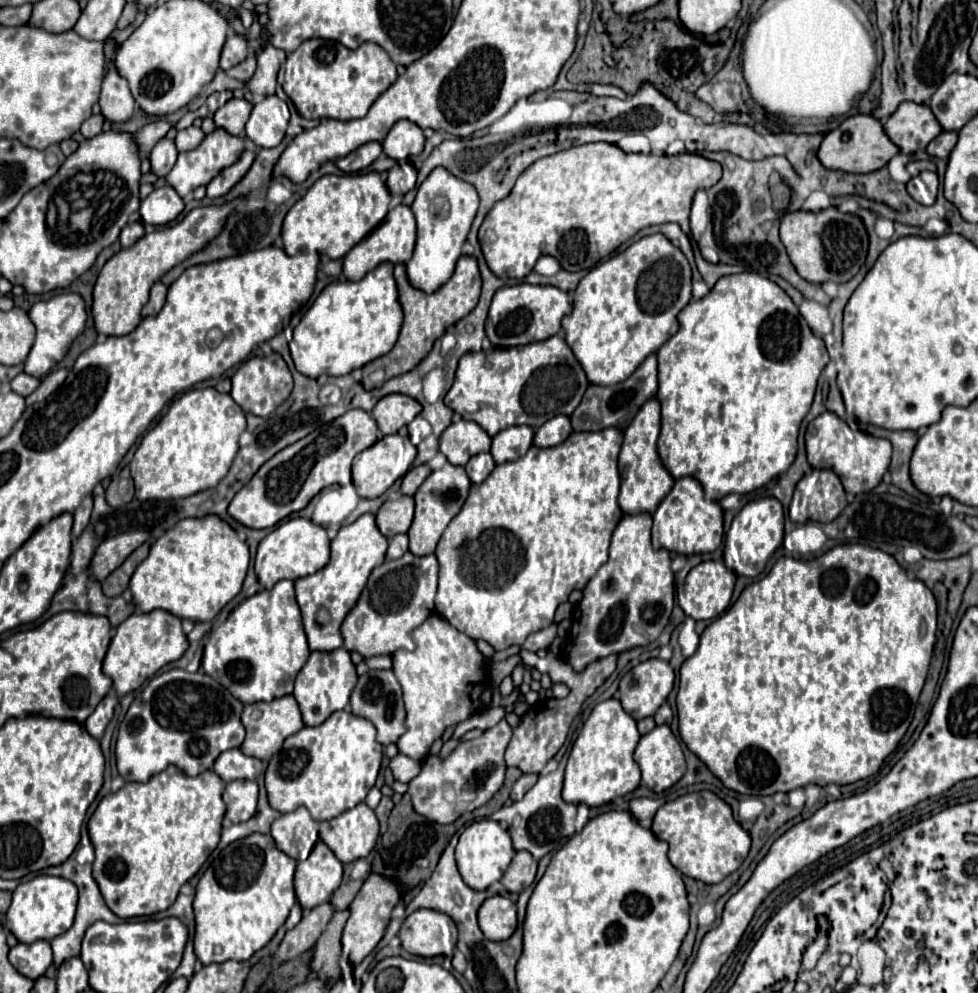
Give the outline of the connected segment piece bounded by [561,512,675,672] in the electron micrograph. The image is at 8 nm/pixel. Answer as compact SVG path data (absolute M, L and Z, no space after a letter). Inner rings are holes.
M625 514L619 526L613 532L609 560L599 568L599 572L591 578L587 588L583 590L583 600L573 614L571 636L567 640L567 650L563 648L563 660L569 662L577 672L581 672L589 662L599 660L609 654L619 654L635 646L647 646L653 642L665 624L669 622L671 610L675 602L675 586L673 586L673 570L671 556L665 548L655 550L651 544L651 514Z

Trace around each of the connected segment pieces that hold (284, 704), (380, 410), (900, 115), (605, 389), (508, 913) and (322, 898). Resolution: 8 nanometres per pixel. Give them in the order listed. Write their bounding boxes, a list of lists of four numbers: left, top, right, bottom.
[[241,696,305,760],[371,394,423,434],[885,102,943,154],[571,354,657,432],[479,896,517,940],[295,840,343,908]]

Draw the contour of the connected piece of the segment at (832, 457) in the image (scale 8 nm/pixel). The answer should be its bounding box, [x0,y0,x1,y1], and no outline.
[805,412,891,494]

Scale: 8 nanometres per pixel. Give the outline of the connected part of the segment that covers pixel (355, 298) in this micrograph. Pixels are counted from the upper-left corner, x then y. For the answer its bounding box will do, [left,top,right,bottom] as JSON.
[288,262,403,376]

